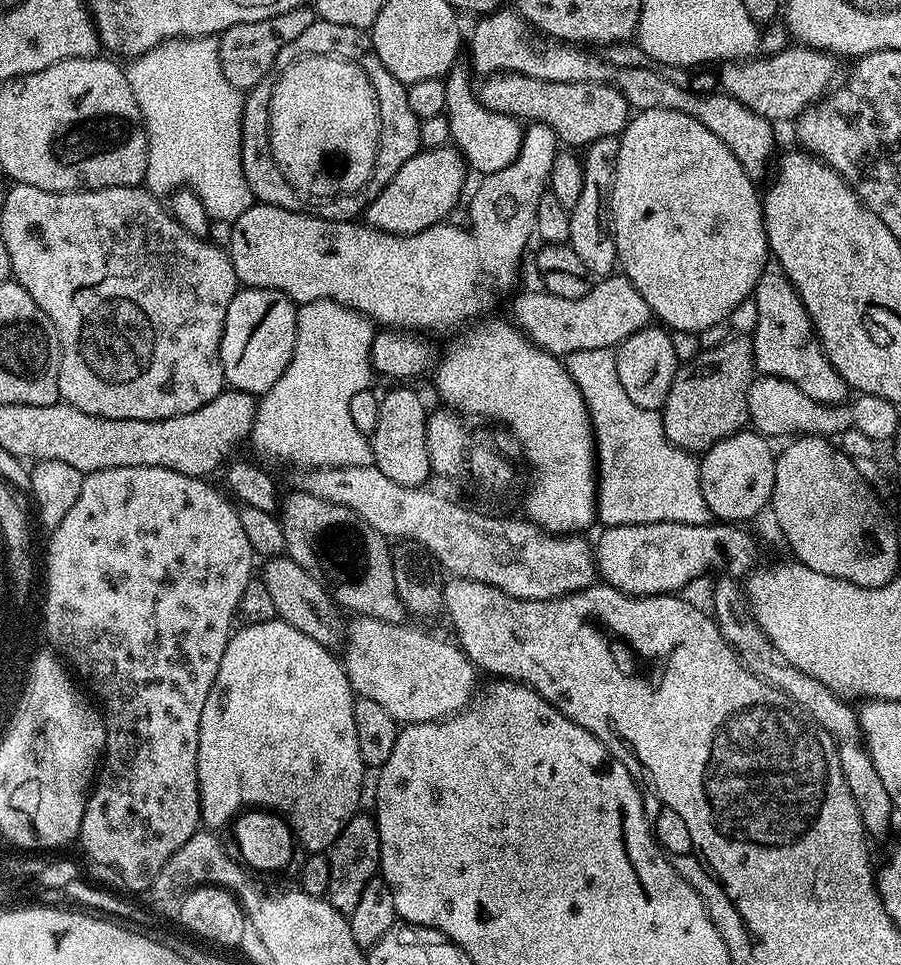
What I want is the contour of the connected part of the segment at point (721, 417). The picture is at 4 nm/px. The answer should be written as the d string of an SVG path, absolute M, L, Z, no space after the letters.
M736 336L710 348L677 369L661 409L663 429L672 444L700 454L747 423L747 396L756 377L751 337Z

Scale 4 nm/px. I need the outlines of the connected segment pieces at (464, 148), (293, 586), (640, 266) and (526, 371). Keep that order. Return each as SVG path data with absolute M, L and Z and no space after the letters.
M458 62L455 67L448 72L444 78L446 86L446 106L445 116L448 119L448 125L451 130L451 141L453 145L459 149L464 156L465 163L480 172L479 175L485 176L490 173L496 173L498 170L505 169L517 157L518 150L521 149L523 140L523 127L519 121L513 119L512 116L498 114L497 111L492 111L489 108L482 107L477 95L474 91L474 84L470 82L472 79L471 71L467 65Z
M287 554L265 559L263 564L262 579L274 602L277 617L294 626L294 630L302 630L306 638L314 638L314 642L323 648L339 649L344 643L346 632L342 620L340 624L342 609L331 594L318 582L314 582L314 578L310 578L310 574L306 574L306 570L302 570L302 566L298 566L298 562L291 560Z
M646 110L636 112L629 119L627 126L619 135L618 162L616 163L616 177L612 183L610 197L610 231L612 239L616 241L616 262L619 271L646 298L646 306L650 306L653 317L665 329L676 332L704 332L715 324L720 324L744 299L755 293L762 274L769 267L770 253L768 250L768 235L764 229L764 205L757 185L742 170L738 158L702 126L694 118L686 114L678 114L678 110Z
M480 320L477 324L472 324L452 345L448 348L448 353L439 357L435 365L436 372L436 392L445 400L449 409L457 413L465 414L469 412L472 416L485 416L488 420L497 420L500 424L505 424L512 431L512 436L518 443L524 447L524 456L528 459L528 464L532 467L532 485L528 488L528 497L524 500L524 508L527 519L545 532L554 532L557 534L580 534L591 526L592 522L597 519L597 483L596 483L596 440L592 436L592 423L590 414L586 410L586 402L570 374L564 368L564 361L561 357L552 356L546 350L542 350L537 344L532 343L515 324L504 320Z

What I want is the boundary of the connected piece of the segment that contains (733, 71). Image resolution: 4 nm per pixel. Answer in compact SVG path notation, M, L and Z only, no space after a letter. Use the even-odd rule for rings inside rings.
M789 46L773 56L761 55L747 62L725 63L721 67L724 69L720 72L719 87L726 95L738 98L742 106L750 106L754 114L762 114L762 118L773 122L792 122L809 106L823 100L837 83L836 63L837 57L831 52ZM772 68L776 69L772 72Z

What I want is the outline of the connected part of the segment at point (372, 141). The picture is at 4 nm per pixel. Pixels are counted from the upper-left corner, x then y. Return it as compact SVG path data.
M304 50L296 54L296 58L284 65L282 76L272 75L270 94L268 94L268 132L274 134L276 160L280 164L278 174L284 186L292 192L296 212L309 212L311 216L321 216L330 206L330 150L340 150L350 156L350 172L344 178L344 202L352 198L352 188L364 182L368 172L376 174L376 166L380 160L382 134L376 130L378 118L378 96L370 72L366 66L352 58L342 56L342 52L332 50Z

